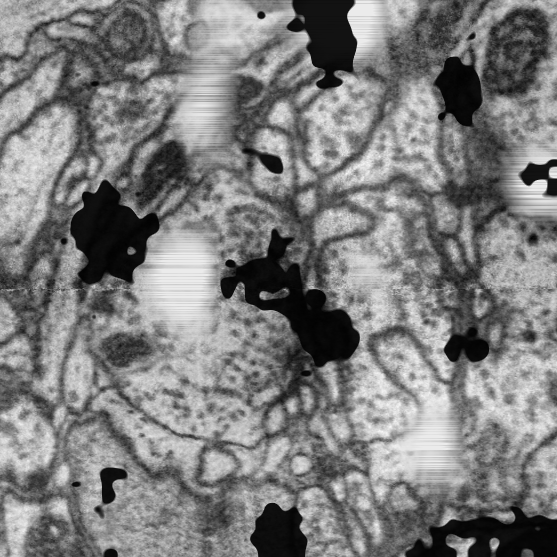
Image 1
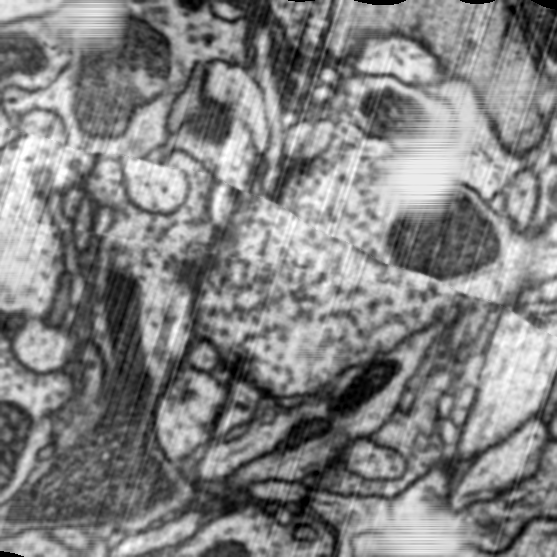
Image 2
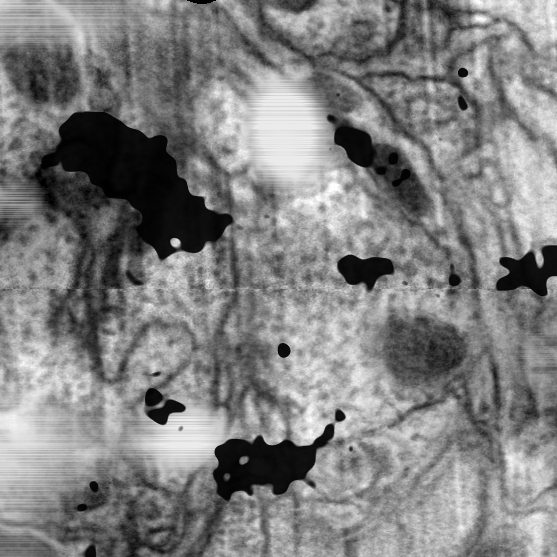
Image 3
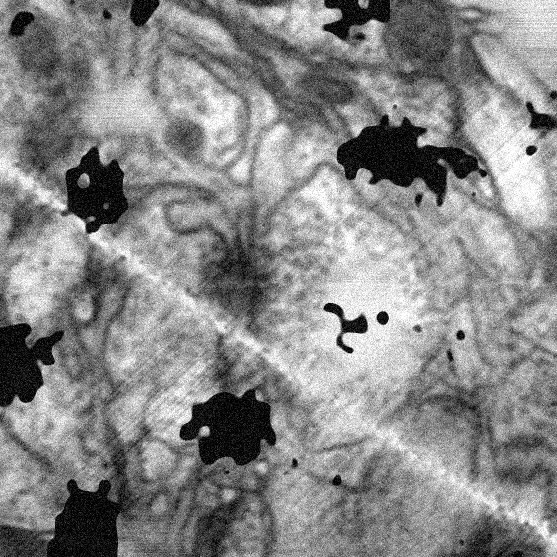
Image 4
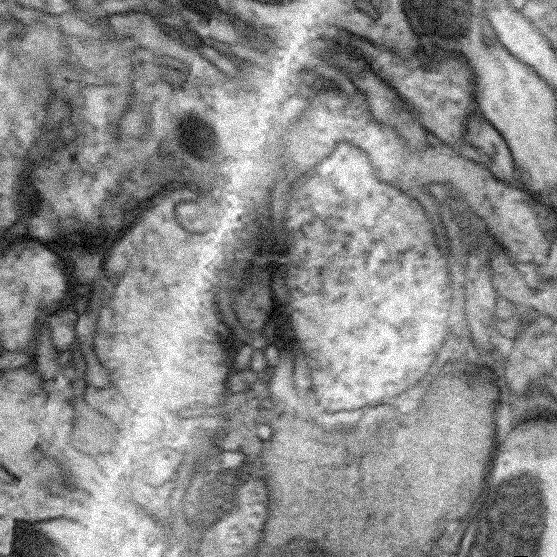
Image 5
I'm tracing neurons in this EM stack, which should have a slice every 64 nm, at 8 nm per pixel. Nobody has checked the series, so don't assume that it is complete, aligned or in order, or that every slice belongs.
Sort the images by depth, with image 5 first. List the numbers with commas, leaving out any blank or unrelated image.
5, 4, 1, 3, 2

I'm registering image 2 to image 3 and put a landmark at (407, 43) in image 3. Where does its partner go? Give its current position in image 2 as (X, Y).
(345, 525)

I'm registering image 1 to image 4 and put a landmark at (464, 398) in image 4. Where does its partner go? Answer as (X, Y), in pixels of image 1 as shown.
(83, 403)

